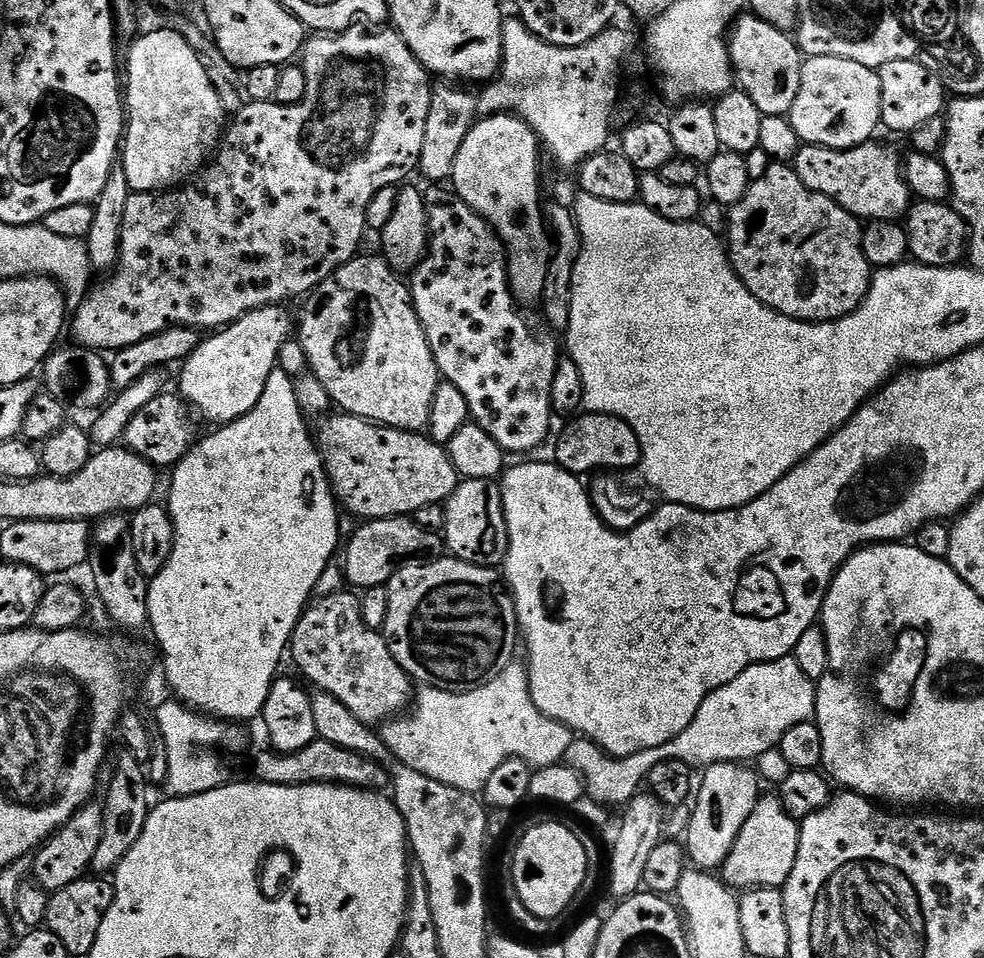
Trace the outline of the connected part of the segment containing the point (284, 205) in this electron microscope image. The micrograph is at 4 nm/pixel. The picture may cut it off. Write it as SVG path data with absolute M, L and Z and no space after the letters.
M353 26L345 32L335 34L316 34L305 43L302 49L302 67L306 74L308 93L302 103L245 103L245 108L236 116L236 125L229 132L227 129L219 141L218 151L215 153L216 164L209 163L199 173L200 188L180 186L175 190L163 192L132 193L132 197L126 202L126 218L122 220L122 242L116 267L101 279L105 279L101 284L99 281L89 291L71 317L70 332L72 328L72 336L76 339L73 341L79 347L119 350L134 346L147 336L158 335L173 325L197 330L219 330L248 312L283 305L288 302L284 300L292 300L295 296L307 297L308 293L317 288L331 272L335 272L340 265L350 262L357 256L361 251L360 243L364 240L364 232L366 233L368 228L366 206L370 198L374 198L378 190L399 185L404 182L399 180L404 180L411 172L417 171L422 154L422 138L426 134L426 114L430 114L430 102L434 91L433 77L428 69L422 66L422 62L418 62L410 46L406 46L406 42L395 28L384 26L379 30L369 30L367 27L364 27L365 29L360 27L364 26Z

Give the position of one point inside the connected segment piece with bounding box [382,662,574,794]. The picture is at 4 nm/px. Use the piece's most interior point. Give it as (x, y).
(458, 737)

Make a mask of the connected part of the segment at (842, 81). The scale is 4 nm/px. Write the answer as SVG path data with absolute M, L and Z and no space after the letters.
M810 56L801 63L798 98L794 98L794 106L790 119L798 138L805 144L817 144L823 148L857 148L859 144L867 144L873 139L880 122L880 78L873 69L858 66L858 62L850 62L846 58L826 58Z

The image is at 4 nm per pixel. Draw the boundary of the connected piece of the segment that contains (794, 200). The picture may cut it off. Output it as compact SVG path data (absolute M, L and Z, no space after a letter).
M784 162L769 163L766 174L762 178L753 180L748 185L743 198L727 213L726 251L729 260L732 261L732 269L739 274L746 290L750 290L750 294L754 294L754 298L758 298L767 308L773 308L775 312L780 312L795 320L808 320L811 324L821 324L824 320L837 320L843 316L849 316L863 302L864 295L868 292L868 286L872 282L874 271L866 254L862 254L861 221L857 217L851 216L842 206L838 206L838 202L826 198L826 194L818 194L814 190L810 190L802 182L802 178L798 178L795 167Z

